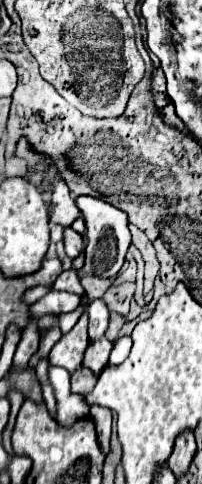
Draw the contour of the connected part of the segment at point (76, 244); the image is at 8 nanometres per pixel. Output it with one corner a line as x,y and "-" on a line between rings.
66,227
64,229
64,247
66,247
68,257
76,259
76,255
82,255
82,251
84,251
84,239
72,227

